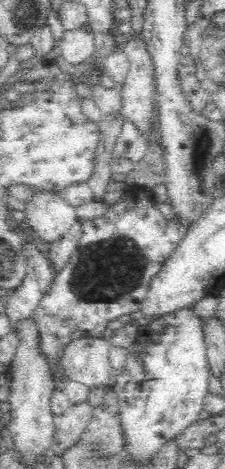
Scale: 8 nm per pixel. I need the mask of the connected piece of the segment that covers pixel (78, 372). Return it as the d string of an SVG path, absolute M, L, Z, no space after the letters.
M81 338L68 343L57 359L65 379L81 383L89 389L114 381L108 360L111 343L101 338Z

